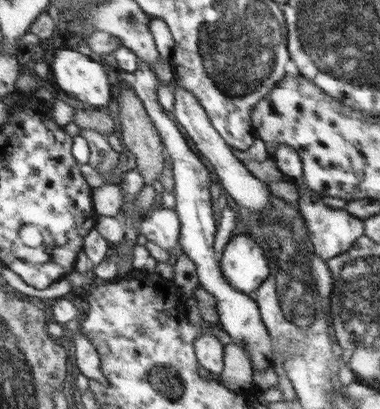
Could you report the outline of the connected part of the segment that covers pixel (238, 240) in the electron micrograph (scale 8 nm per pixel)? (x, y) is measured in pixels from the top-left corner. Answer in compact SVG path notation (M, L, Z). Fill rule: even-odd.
M243 231L236 232L226 245L221 265L227 280L237 290L253 294L271 277L270 258L263 246Z

